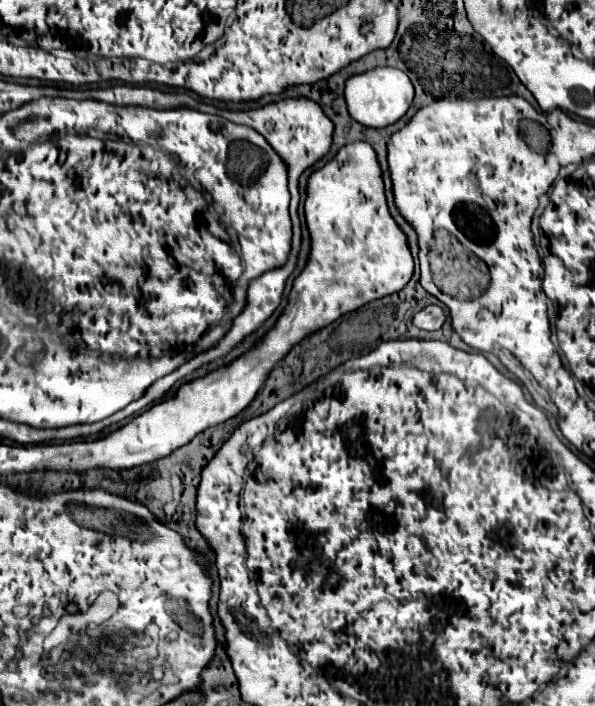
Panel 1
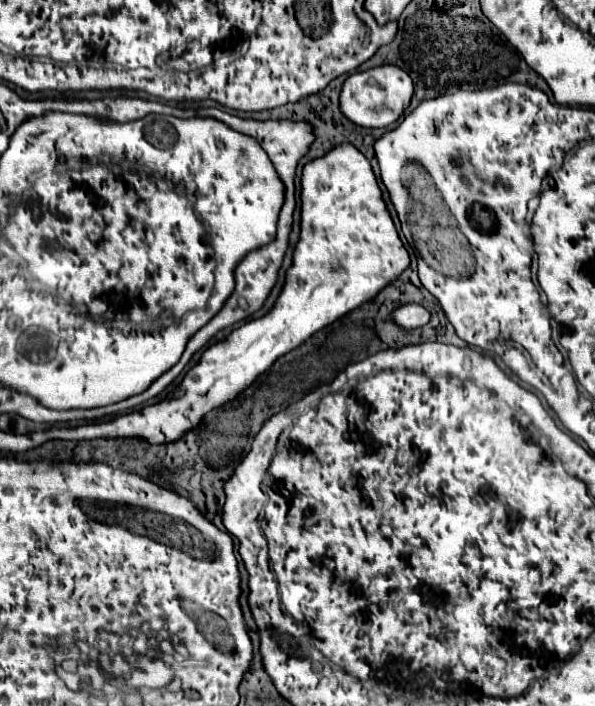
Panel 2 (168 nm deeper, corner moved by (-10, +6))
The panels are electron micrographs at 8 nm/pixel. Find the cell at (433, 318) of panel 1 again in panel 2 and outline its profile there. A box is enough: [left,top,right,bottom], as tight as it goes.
[392,303,430,329]

